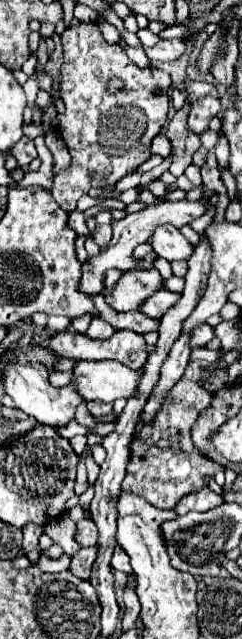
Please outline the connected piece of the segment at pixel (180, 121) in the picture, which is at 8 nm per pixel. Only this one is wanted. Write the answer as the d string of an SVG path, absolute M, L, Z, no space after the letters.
M186 101L184 107L180 111L176 111L176 115L172 117L166 135L172 141L172 165L170 171L178 177L184 173L184 169L192 163L192 155L196 149L202 147L200 137L192 131L188 131L188 109L192 109L192 103Z

